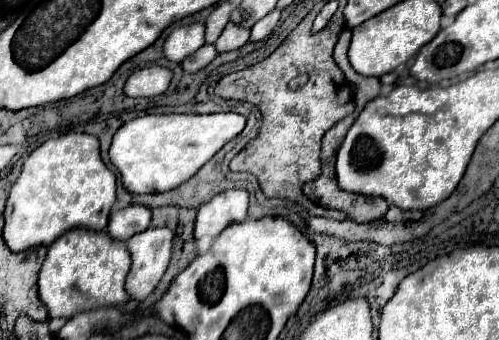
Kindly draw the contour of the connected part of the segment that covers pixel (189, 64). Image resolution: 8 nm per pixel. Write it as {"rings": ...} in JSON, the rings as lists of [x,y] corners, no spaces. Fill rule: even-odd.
{"rings":[[[202,45],[196,53],[192,53],[190,57],[186,57],[180,65],[182,65],[184,73],[198,73],[198,71],[204,69],[216,55],[218,55],[218,53],[216,53],[214,45]]]}

